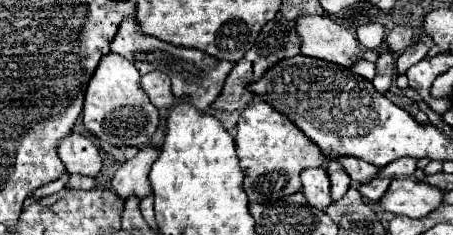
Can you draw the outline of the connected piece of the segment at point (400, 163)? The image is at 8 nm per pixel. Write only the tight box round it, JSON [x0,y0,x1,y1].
[379,158,417,178]

